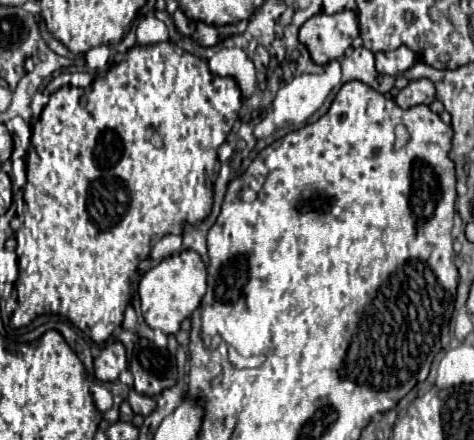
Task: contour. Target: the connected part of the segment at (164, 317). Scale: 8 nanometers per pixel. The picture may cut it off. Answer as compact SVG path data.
M194 250L176 252L164 258L158 266L150 268L138 284L144 322L152 330L176 334L180 330L182 320L188 318L198 308L204 292L206 292L206 264L202 262L202 258Z

